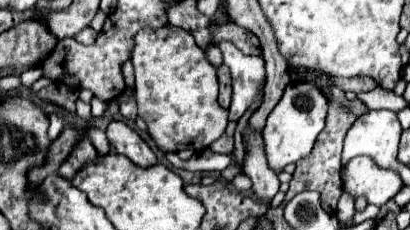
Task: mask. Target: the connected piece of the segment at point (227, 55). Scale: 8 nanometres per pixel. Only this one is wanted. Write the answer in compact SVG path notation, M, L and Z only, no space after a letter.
M222 42L218 44L224 56L224 64L232 72L232 106L230 106L230 120L238 120L252 104L254 96L258 94L260 82L266 76L264 60L260 56L244 56L234 44Z

